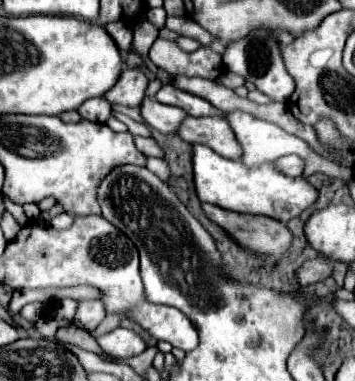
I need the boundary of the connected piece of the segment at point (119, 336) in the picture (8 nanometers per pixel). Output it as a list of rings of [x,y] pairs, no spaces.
[[[116,327],[114,331],[98,337],[98,345],[102,351],[114,357],[134,357],[146,349],[144,341],[134,331],[124,327]]]

